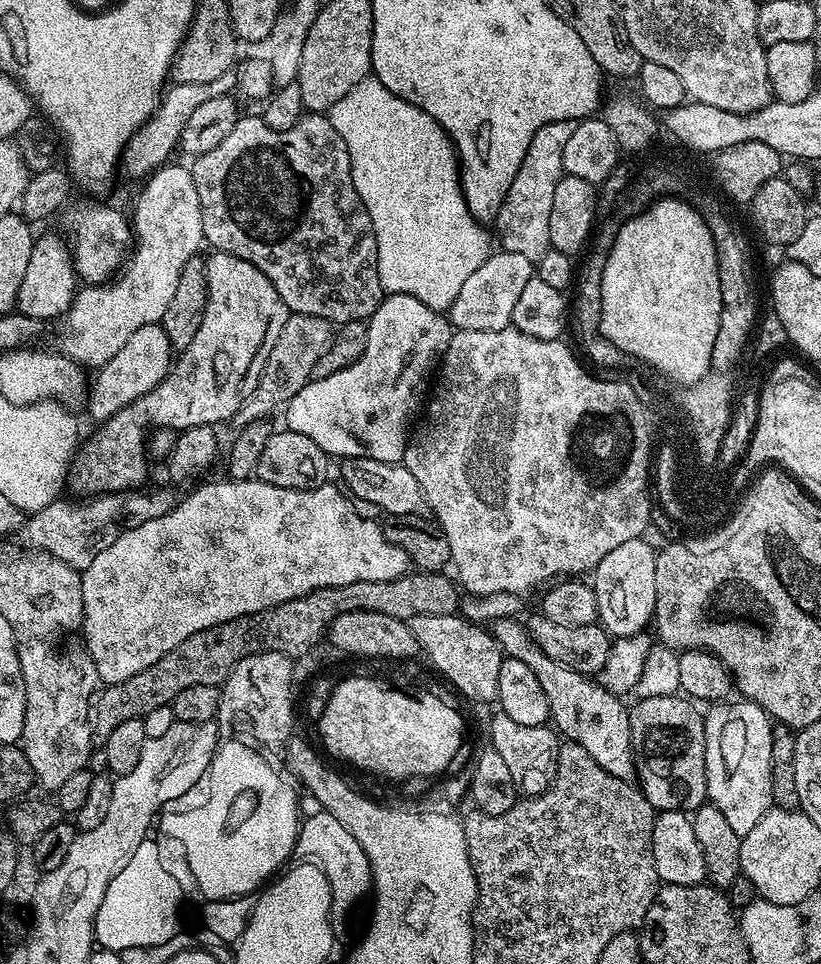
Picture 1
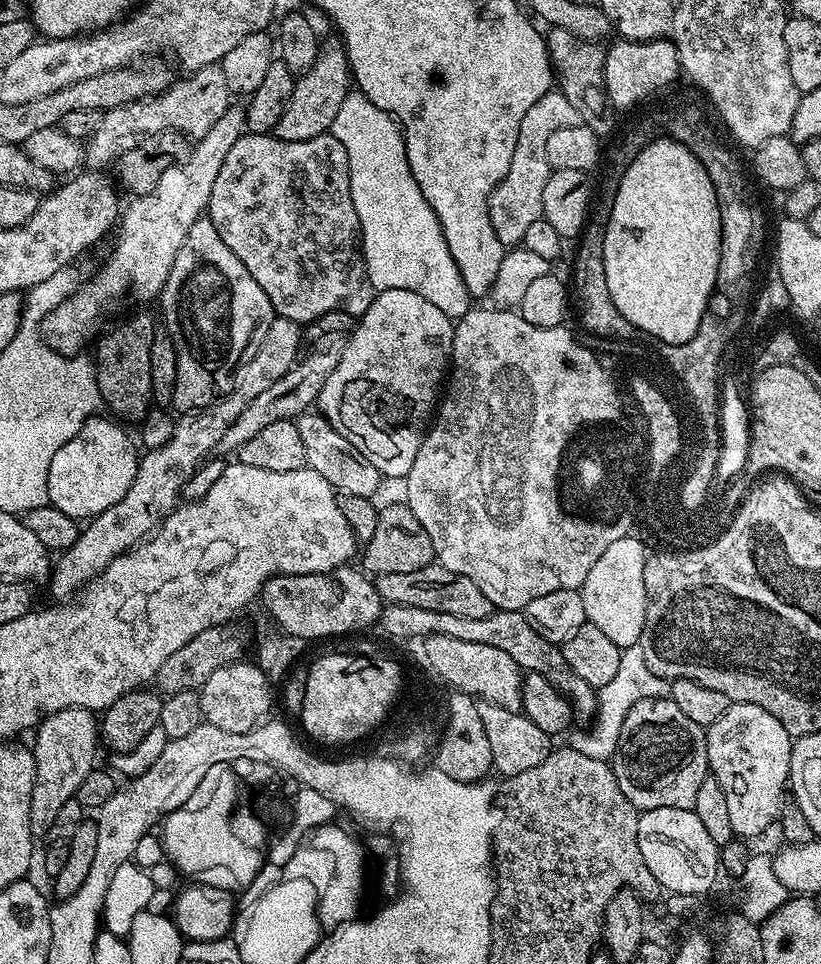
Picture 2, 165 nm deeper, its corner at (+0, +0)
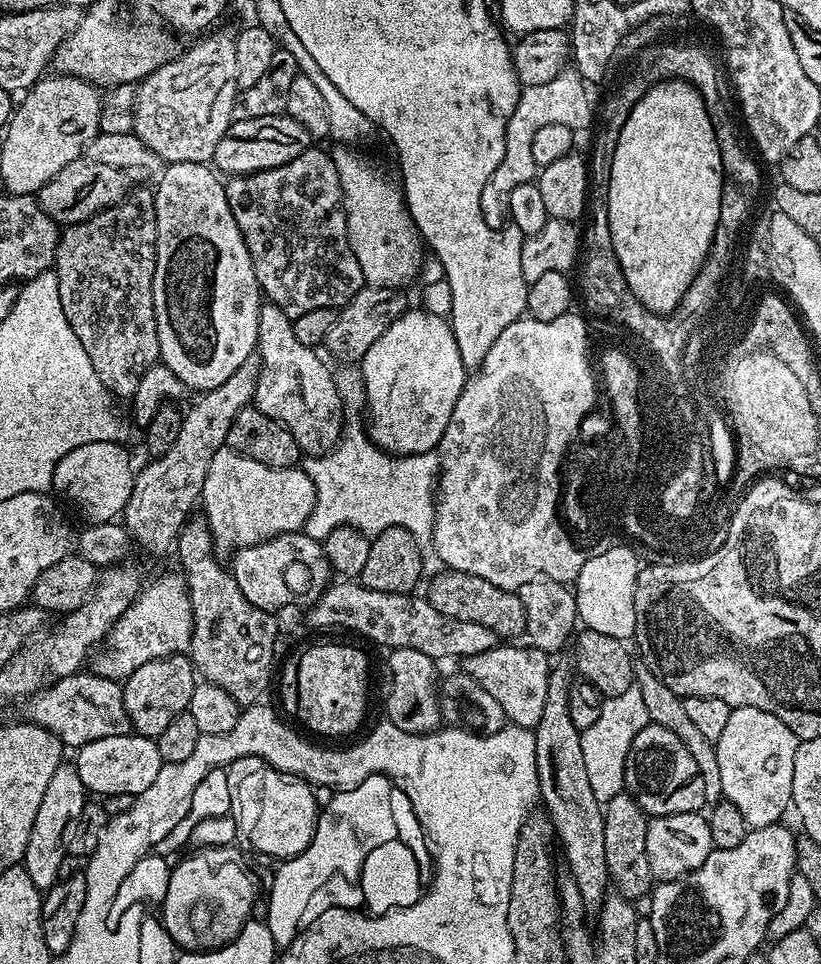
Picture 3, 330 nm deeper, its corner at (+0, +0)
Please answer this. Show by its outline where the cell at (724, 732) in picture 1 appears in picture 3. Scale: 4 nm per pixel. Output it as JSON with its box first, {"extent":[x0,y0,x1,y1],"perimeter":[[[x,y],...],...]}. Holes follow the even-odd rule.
{"extent":[714,708,798,829],"perimeter":[[[734,708],[722,729],[722,738],[714,743],[723,799],[738,806],[749,829],[781,823],[785,819],[784,811],[789,811],[792,802],[794,754],[798,743],[790,726],[782,718],[774,718],[774,714],[766,714],[766,710]]]}

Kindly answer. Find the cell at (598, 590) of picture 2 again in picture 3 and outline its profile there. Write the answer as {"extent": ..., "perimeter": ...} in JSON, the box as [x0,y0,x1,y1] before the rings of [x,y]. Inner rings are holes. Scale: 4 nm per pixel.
{"extent":[574,542,642,642],"perimeter":[[[618,542],[613,548],[606,550],[606,554],[598,554],[598,558],[590,558],[590,562],[582,566],[581,572],[574,581],[574,591],[576,615],[584,628],[598,630],[598,634],[610,634],[610,638],[628,642],[636,635],[634,590],[642,560],[626,545],[628,544]]]}

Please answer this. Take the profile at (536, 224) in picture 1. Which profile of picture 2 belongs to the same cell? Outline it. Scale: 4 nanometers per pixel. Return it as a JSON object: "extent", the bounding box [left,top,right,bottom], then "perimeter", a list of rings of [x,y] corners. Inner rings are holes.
{"extent":[488,90,581,246],"perimeter":[[[558,90],[542,94],[530,110],[522,117],[522,126],[518,126],[518,142],[514,146],[514,158],[510,158],[510,170],[506,170],[506,178],[498,182],[496,189],[488,199],[490,222],[494,226],[494,234],[498,234],[498,242],[505,246],[516,246],[526,238],[526,229],[543,217],[542,190],[546,190],[546,182],[553,172],[546,162],[546,141],[557,130],[565,126],[581,124],[578,110]]]}

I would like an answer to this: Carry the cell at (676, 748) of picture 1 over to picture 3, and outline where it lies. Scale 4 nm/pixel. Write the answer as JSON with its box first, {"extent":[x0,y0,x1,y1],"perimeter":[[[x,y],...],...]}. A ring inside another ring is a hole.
{"extent":[624,723,706,817],"perimeter":[[[653,723],[639,730],[630,743],[625,760],[624,787],[649,817],[700,812],[706,804],[698,762],[694,762],[690,750],[682,746],[682,738],[678,738],[674,730]]]}

